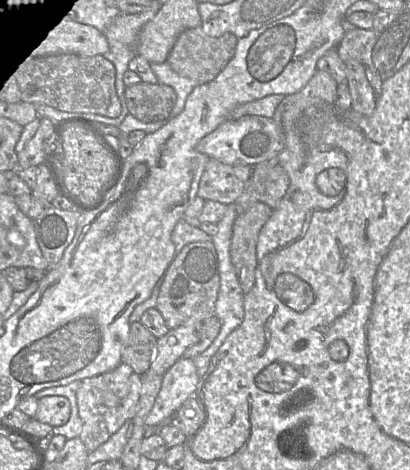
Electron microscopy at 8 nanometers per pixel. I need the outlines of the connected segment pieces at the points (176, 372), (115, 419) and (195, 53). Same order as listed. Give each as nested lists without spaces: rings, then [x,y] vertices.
[[[181,357],[164,375],[160,391],[156,397],[155,403],[145,419],[145,425],[153,431],[173,417],[182,404],[194,396],[197,390],[199,375],[192,359]]]
[[[123,362],[110,372],[81,380],[76,393],[78,413],[83,421],[79,438],[89,452],[106,442],[127,420],[132,420],[137,412],[141,389],[141,375]]]
[[[201,26],[186,29],[177,37],[166,62],[180,76],[207,83],[212,81],[234,56],[237,42],[238,38],[230,32],[211,37],[203,32]]]

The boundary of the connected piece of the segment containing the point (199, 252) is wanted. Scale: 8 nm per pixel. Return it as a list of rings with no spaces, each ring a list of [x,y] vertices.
[[[212,240],[193,242],[184,246],[166,270],[156,308],[163,316],[169,330],[187,321],[203,322],[215,316],[219,287],[218,258]]]

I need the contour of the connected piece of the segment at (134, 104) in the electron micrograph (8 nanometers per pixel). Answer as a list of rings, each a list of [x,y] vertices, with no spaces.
[[[139,83],[124,91],[128,112],[143,123],[167,122],[177,100],[174,89],[162,83]]]

